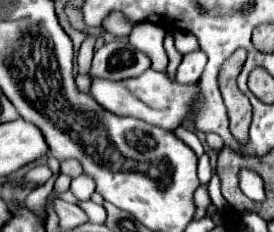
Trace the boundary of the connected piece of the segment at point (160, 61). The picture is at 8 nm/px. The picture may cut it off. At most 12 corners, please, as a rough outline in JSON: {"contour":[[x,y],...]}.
{"contour":[[137,24],[129,42],[151,58],[151,68],[163,72],[165,30]]}

